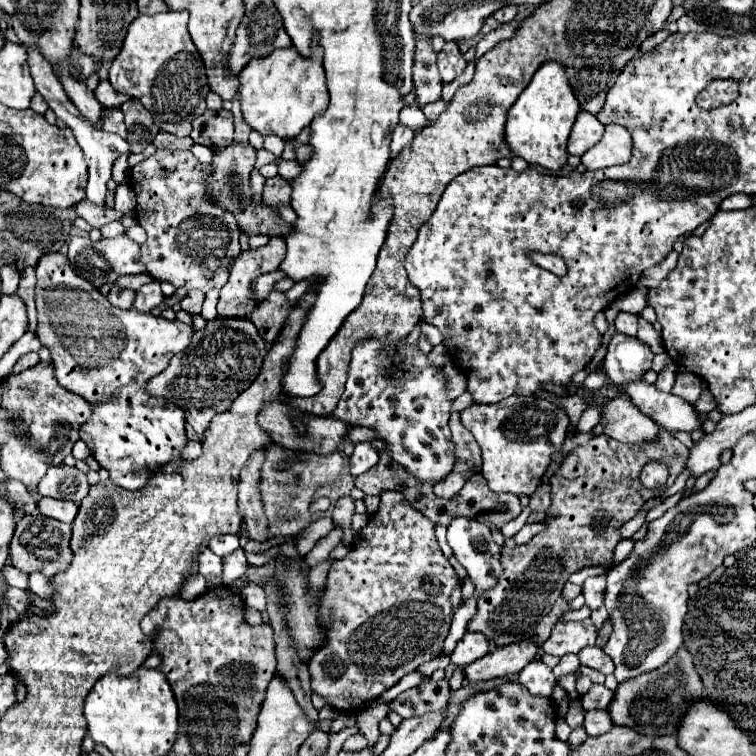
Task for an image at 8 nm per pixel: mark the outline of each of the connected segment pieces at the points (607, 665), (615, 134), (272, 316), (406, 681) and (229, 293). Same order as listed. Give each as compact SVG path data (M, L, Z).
M596 646L584 648L584 650L578 654L578 658L580 658L582 666L594 668L594 670L606 674L606 676L614 672L614 664L612 664L612 660L610 660L610 658L608 658L600 648L596 648Z
M608 124L602 140L582 156L582 164L588 170L608 168L628 162L630 152L632 152L632 138L628 130L616 124Z
M270 292L250 314L250 322L258 328L258 334L264 338L264 342L272 344L280 330L284 328L284 322L290 314L290 306L284 292Z
M410 672L410 674L406 674L406 676L402 676L392 688L388 688L386 692L382 692L382 696L376 700L376 702L384 702L384 704L390 704L394 698L398 698L404 690L410 690L410 688L414 688L414 686L418 686L420 682L424 680L424 676L422 674L418 674L418 672Z
M271 236L270 242L264 246L264 248L258 248L258 250L246 250L242 252L234 266L232 266L232 272L230 272L230 280L226 282L226 286L220 290L220 300L218 300L218 318L222 320L230 320L230 318L246 318L254 306L256 306L256 296L252 296L252 282L254 278L258 278L260 274L264 272L272 272L272 270L278 270L282 258L284 258L284 252L286 252L286 244L284 239L280 236Z

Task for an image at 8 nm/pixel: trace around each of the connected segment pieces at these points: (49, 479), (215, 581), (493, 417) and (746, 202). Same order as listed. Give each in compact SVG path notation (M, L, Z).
M50 466L46 476L38 484L38 492L42 496L60 498L60 500L74 500L80 502L88 494L86 474L80 472L76 466Z
M210 548L204 550L198 556L198 572L208 580L208 586L220 586L220 574L222 574L222 560L216 556Z
M510 396L496 404L474 404L462 412L462 424L482 448L482 476L492 492L532 496L540 486L550 458L558 452L568 434L568 414L546 398Z
M734 194L734 196L728 196L728 200L724 200L720 204L722 210L736 210L736 208L748 208L752 206L752 198L746 196L746 194Z

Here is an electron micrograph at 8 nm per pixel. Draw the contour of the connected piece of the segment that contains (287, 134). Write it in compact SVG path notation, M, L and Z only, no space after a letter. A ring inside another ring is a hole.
M312 46L312 58L302 58L296 48L274 50L268 58L254 58L240 74L238 100L242 108L244 122L262 134L264 138L274 134L278 138L292 140L304 128L312 124L328 106L328 90L324 80L324 70L320 64L320 46Z

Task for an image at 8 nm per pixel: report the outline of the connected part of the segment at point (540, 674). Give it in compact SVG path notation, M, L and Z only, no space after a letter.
M532 660L522 672L518 682L522 686L526 686L532 694L540 696L540 698L550 698L552 690L556 686L556 678L552 674L552 668L548 668L544 662L540 660Z

